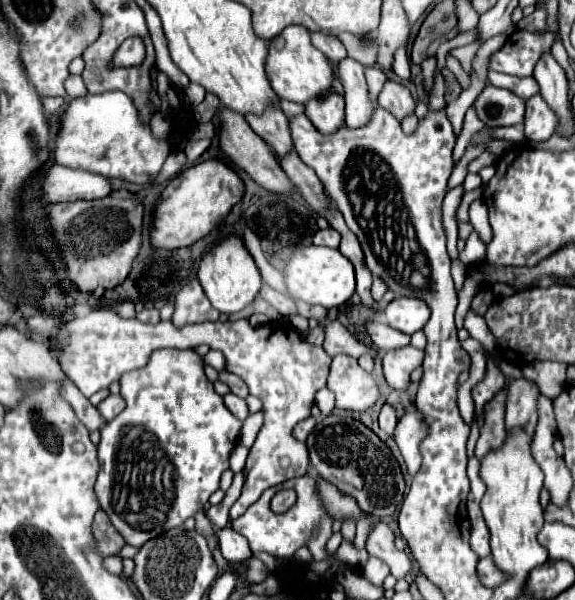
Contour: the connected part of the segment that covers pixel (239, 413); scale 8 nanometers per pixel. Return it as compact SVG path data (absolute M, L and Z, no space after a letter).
M228 393L226 397L224 397L224 405L226 405L226 409L228 411L232 411L238 419L246 419L248 417L248 407L246 407L246 401L244 399L240 399L240 397L236 397L234 393Z

